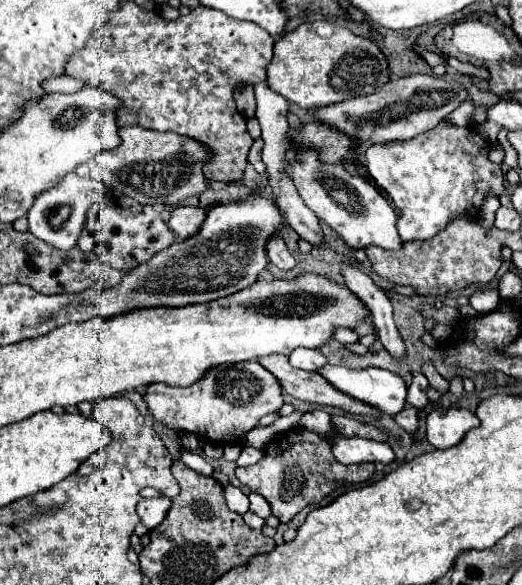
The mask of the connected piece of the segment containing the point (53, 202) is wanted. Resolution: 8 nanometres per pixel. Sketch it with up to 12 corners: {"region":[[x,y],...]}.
{"region":[[75,173],[35,197],[29,233],[75,247],[103,185]]}

